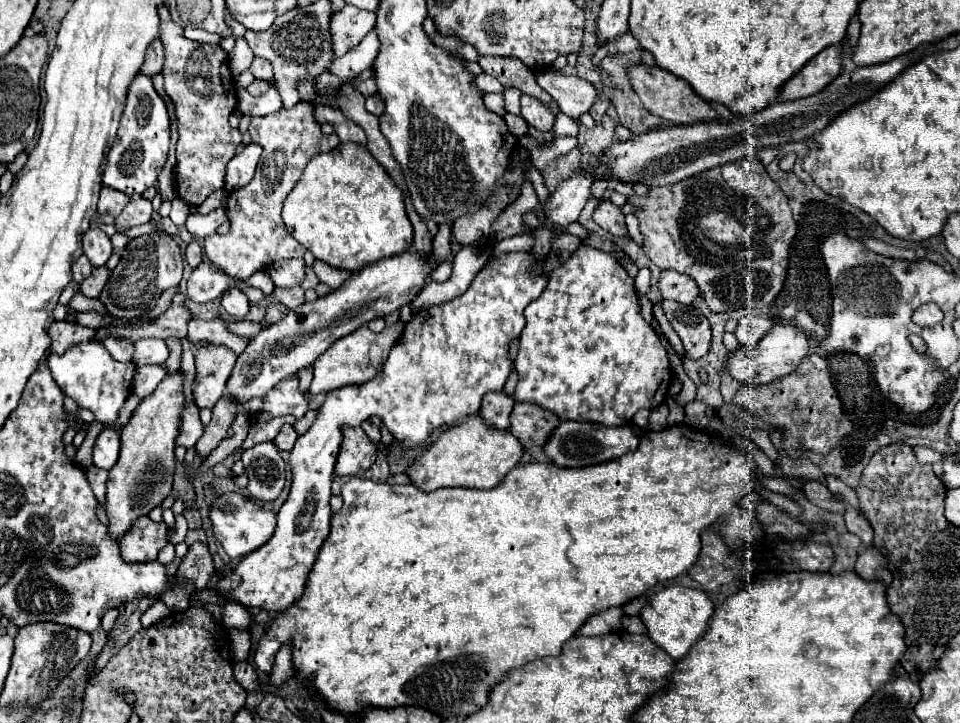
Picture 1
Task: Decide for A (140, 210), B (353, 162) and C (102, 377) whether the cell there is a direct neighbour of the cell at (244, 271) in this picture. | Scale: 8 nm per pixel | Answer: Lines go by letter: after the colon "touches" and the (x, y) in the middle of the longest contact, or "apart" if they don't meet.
A: apart
B: touches (290, 192)
C: apart

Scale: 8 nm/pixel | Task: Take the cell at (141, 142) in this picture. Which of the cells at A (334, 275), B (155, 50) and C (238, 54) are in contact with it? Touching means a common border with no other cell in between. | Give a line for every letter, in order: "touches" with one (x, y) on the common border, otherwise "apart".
A: apart
B: touches (146, 74)
C: apart

